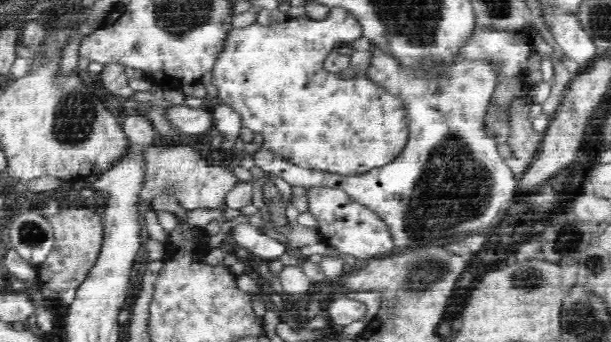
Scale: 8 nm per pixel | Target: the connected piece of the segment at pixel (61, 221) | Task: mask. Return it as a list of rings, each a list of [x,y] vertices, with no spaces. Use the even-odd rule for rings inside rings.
[[[87,204],[78,208],[60,208],[58,214],[47,218],[53,228],[55,243],[47,259],[37,269],[38,282],[46,290],[56,290],[67,307],[73,302],[77,288],[86,280],[101,253],[104,240],[102,217],[102,214],[97,214],[94,208]]]

